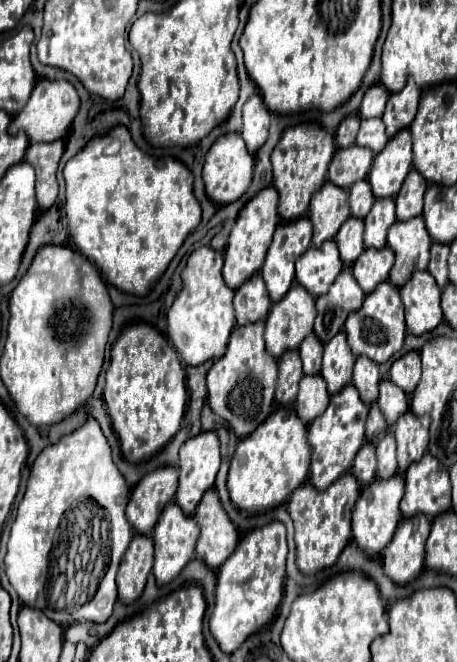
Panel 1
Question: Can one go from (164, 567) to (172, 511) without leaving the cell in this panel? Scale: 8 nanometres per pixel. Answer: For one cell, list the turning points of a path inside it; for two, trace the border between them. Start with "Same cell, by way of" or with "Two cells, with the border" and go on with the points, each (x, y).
Same cell, by way of (188, 546)

